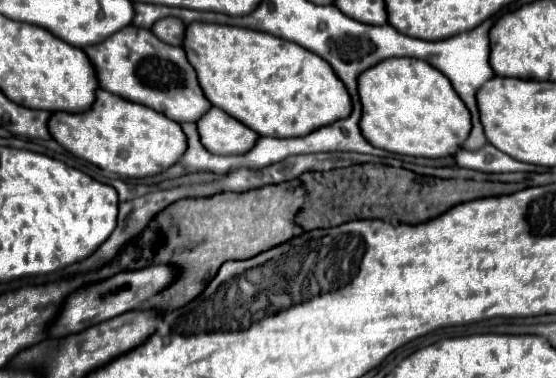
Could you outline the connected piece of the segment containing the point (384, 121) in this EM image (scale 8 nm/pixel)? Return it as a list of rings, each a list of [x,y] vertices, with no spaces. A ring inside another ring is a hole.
[[[413,57],[385,59],[379,65],[373,65],[373,69],[365,69],[365,73],[359,73],[357,91],[363,107],[359,121],[361,133],[363,137],[367,137],[367,141],[373,147],[399,155],[413,155],[413,157],[445,157],[445,155],[453,155],[453,151],[459,151],[461,143],[469,135],[471,115],[467,107],[453,91],[449,79],[421,59],[413,59]]]

